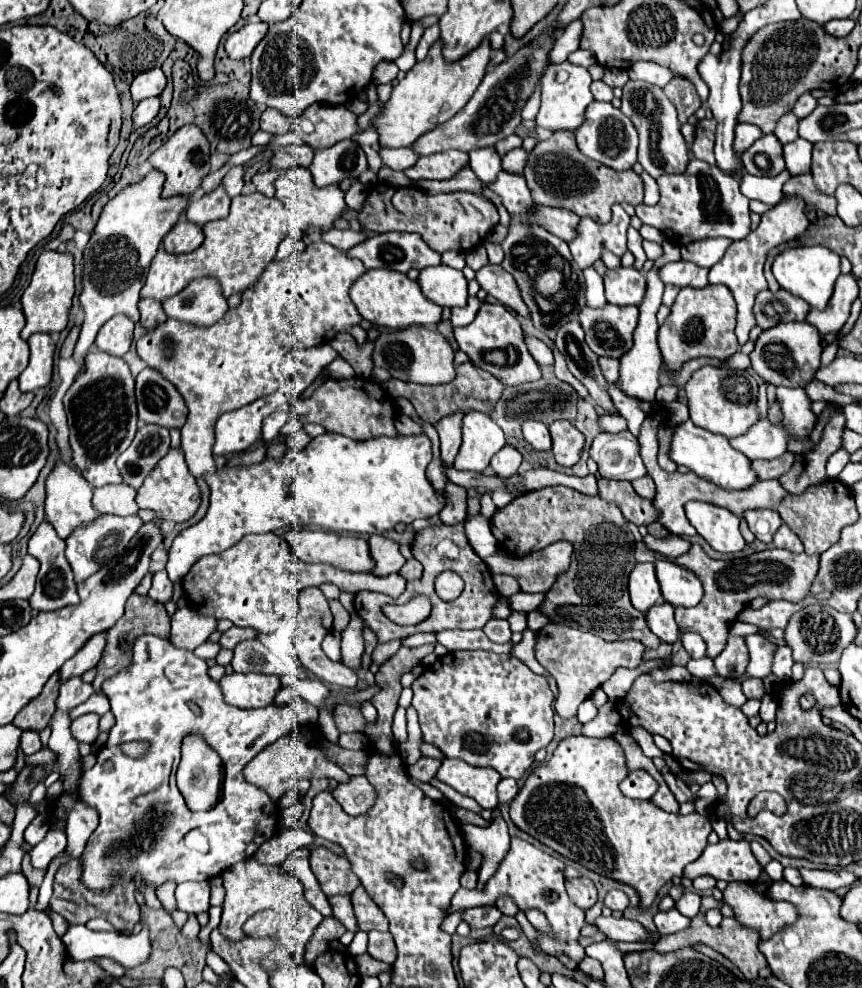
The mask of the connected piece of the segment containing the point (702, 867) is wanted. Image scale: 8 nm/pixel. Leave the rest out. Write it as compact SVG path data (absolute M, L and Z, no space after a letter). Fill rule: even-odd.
M730 838L720 840L718 844L708 844L702 856L684 868L684 876L690 880L698 876L712 876L716 880L726 880L726 882L734 882L734 880L736 882L756 882L760 872L762 868L750 850L750 844L746 840L730 840Z

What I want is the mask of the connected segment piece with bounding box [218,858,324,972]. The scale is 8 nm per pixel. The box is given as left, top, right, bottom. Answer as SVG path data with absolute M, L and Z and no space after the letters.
M256 858L230 866L222 874L222 878L224 878L224 888L226 888L226 900L224 900L224 914L222 914L222 922L220 922L218 930L226 938L240 940L240 938L244 938L244 932L242 932L244 922L250 916L254 916L256 912L270 908L270 910L278 912L278 916L280 916L280 930L274 936L278 946L262 962L266 972L272 972L280 964L304 964L306 944L312 938L314 930L318 928L318 924L322 922L324 916L304 898L302 882L294 874L284 872L278 866L260 864Z

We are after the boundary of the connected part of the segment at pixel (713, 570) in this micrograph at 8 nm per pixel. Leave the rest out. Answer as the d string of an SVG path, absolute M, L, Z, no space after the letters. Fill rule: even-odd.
M692 544L690 552L674 558L672 562L692 570L704 584L704 598L694 608L676 608L676 622L684 630L698 632L706 640L706 656L716 658L724 646L730 632L730 624L736 616L758 596L766 596L770 600L788 600L800 602L818 572L818 556L808 554L792 554L788 550L766 548L746 558L734 560L712 560L698 544Z

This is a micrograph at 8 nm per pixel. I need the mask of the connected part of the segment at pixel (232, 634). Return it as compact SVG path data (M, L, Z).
M232 626L230 630L226 630L222 634L220 644L222 644L222 648L232 650L232 648L236 648L236 644L240 644L240 642L244 642L248 638L256 638L256 636L258 636L258 632L252 630L252 628L236 628L236 626Z

